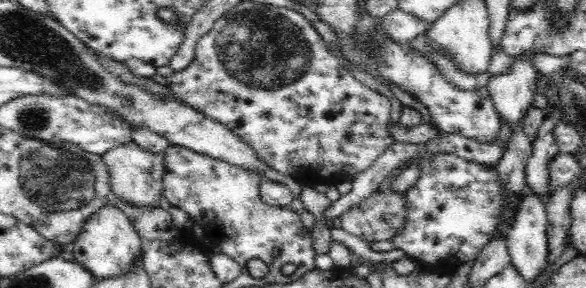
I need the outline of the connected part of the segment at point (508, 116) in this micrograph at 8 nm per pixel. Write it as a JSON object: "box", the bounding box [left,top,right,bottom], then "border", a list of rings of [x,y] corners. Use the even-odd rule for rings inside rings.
{"box":[488,54,541,133],"border":[[[528,54],[515,57],[515,63],[505,75],[490,76],[488,89],[500,125],[508,125],[511,133],[522,128],[523,119],[540,89],[541,74],[528,62]]]}

